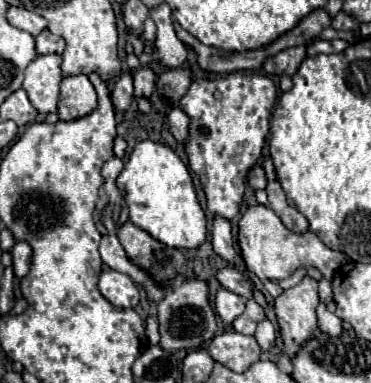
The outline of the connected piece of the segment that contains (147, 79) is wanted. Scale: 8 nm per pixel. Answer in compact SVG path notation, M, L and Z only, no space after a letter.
M140 67L134 71L134 95L150 97L156 85L156 75L150 67Z

